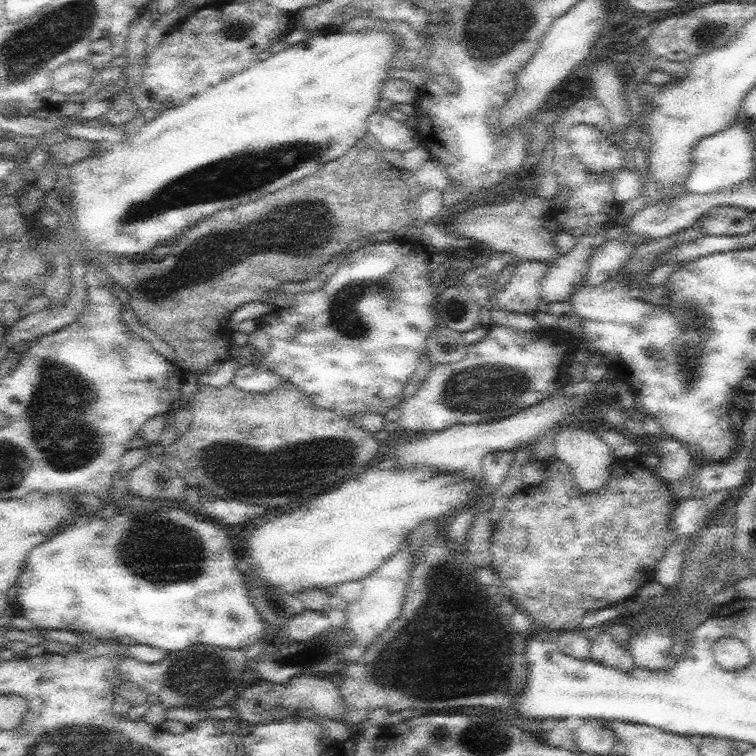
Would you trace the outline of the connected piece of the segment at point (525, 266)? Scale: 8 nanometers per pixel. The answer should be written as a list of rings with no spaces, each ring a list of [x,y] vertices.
[[[517,262],[505,290],[493,294],[493,308],[521,314],[537,312],[535,306],[537,302],[541,302],[541,280],[545,278],[549,268],[551,262]]]

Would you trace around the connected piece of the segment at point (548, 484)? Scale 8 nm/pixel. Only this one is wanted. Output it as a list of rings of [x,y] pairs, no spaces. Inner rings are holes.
[[[633,456],[633,458],[621,458],[617,462],[613,462],[611,466],[611,474],[609,474],[609,482],[605,488],[597,490],[597,492],[581,492],[575,484],[575,480],[571,478],[571,472],[569,468],[561,462],[561,460],[555,460],[553,464],[547,466],[545,470],[545,478],[543,482],[535,484],[535,486],[527,486],[527,488],[521,488],[521,492],[517,492],[509,502],[507,502],[507,508],[505,508],[505,514],[499,518],[499,522],[495,524],[493,528],[493,534],[491,534],[491,572],[499,578],[499,582],[511,592],[511,604],[515,606],[515,610],[521,610],[525,608],[529,618],[537,620],[537,624],[545,626],[547,630],[555,632],[557,636],[565,634],[565,632],[571,632],[571,630],[577,630],[579,628],[579,622],[581,622],[581,616],[587,612],[587,610],[599,610],[599,608],[609,608],[609,606],[615,606],[617,602],[627,602],[631,600],[637,590],[641,590],[641,586],[645,586],[647,582],[653,580],[653,574],[655,574],[655,564],[657,560],[661,560],[665,556],[665,552],[669,550],[669,546],[673,546],[677,542],[677,538],[673,536],[673,510],[675,506],[679,504],[675,500],[675,496],[669,492],[669,486],[657,478],[653,478],[649,472],[641,470],[641,456]]]

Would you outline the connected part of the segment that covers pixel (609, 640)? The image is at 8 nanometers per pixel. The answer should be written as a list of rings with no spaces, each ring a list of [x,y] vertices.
[[[595,632],[591,638],[591,656],[589,660],[599,666],[617,668],[621,672],[631,672],[635,668],[633,658],[627,650],[623,650],[609,632]]]

